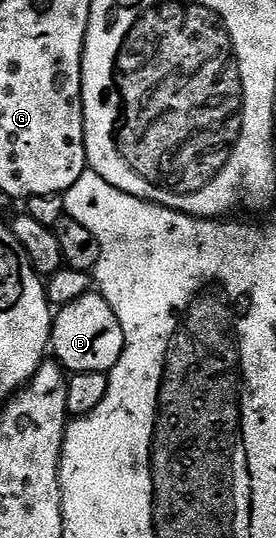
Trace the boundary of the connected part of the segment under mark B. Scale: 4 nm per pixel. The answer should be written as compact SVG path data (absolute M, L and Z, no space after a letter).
M89 291L70 303L59 306L52 318L52 340L50 353L69 374L111 373L112 368L122 359L124 332L118 315L106 303L98 291Z

